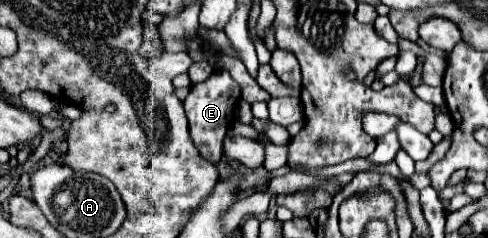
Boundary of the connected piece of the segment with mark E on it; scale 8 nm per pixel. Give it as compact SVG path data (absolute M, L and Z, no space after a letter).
M216 71L206 81L192 85L188 97L184 99L184 111L188 117L192 141L196 143L200 155L214 163L218 163L222 157L222 139L236 118L240 94L238 83L226 71Z

